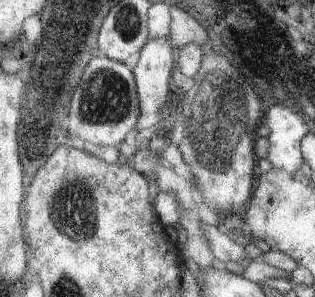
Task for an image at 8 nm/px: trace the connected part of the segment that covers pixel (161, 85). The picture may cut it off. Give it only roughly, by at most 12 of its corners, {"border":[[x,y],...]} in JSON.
{"border":[[148,39],[131,68],[139,116],[169,99],[176,50]]}

